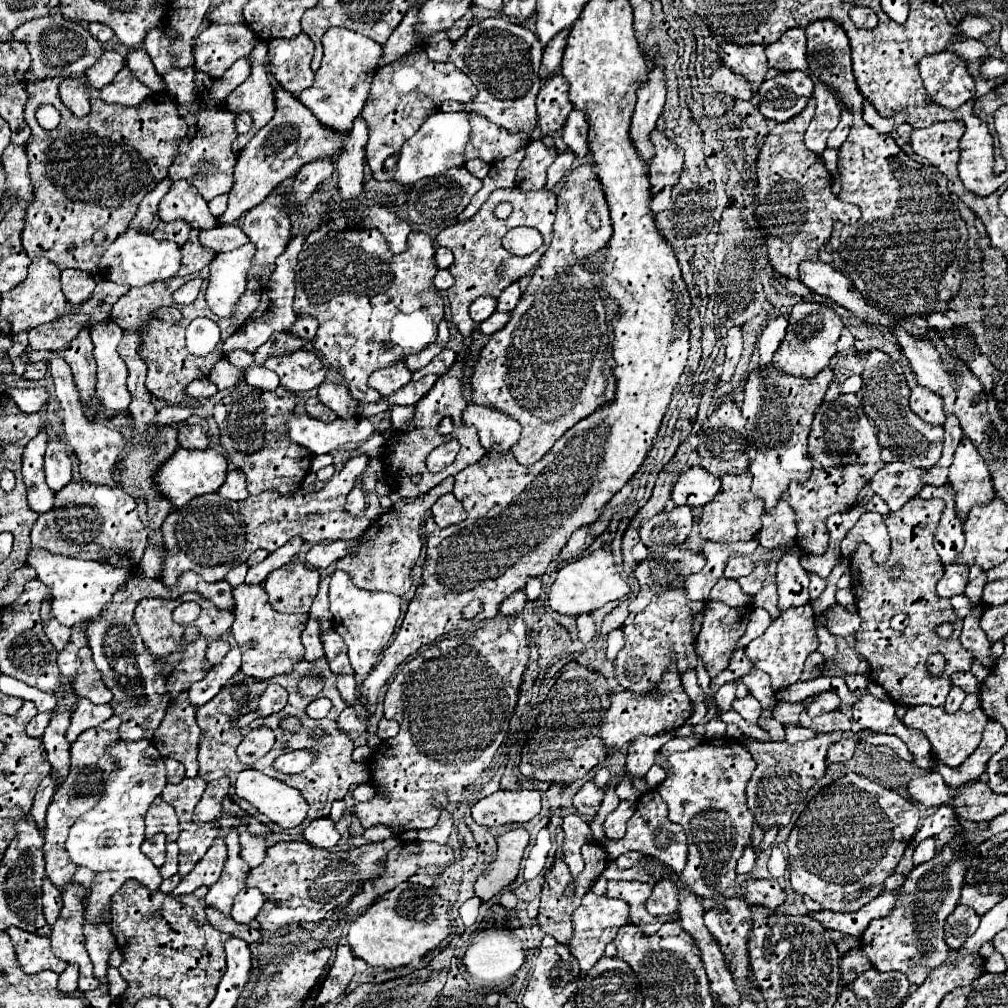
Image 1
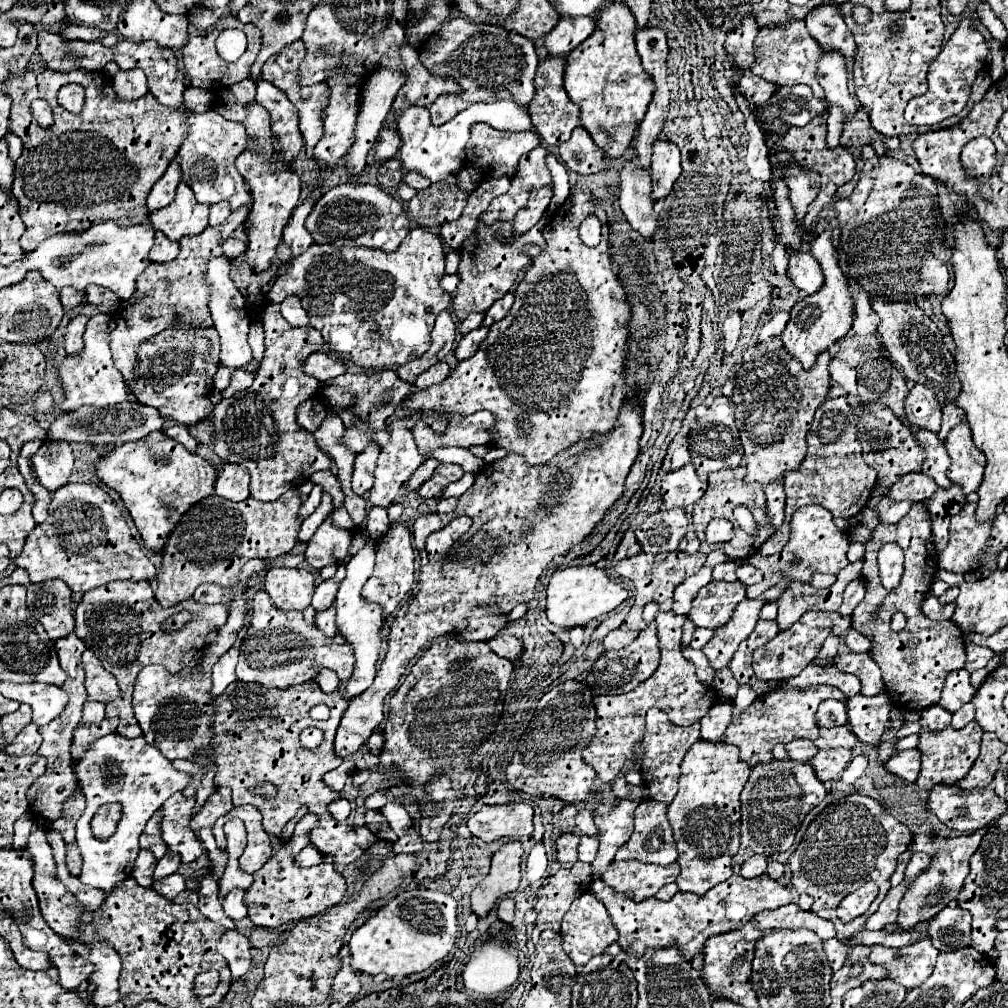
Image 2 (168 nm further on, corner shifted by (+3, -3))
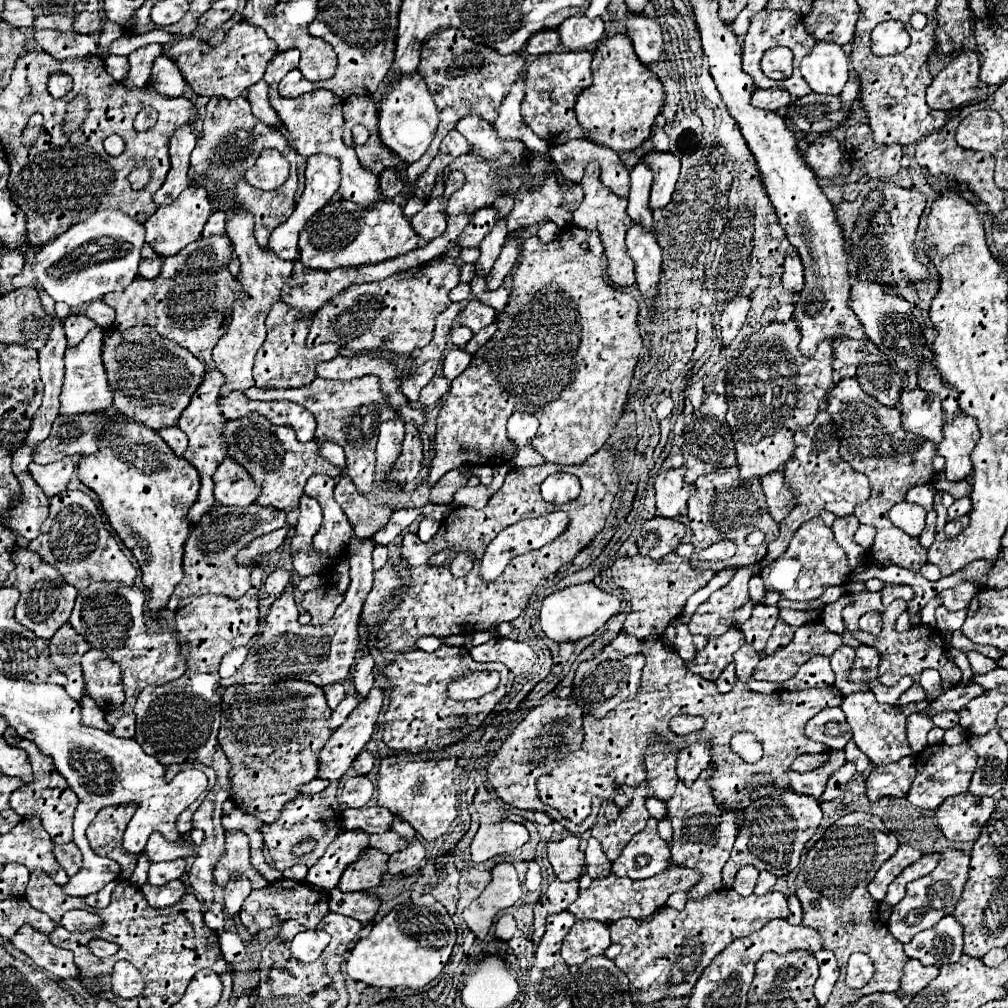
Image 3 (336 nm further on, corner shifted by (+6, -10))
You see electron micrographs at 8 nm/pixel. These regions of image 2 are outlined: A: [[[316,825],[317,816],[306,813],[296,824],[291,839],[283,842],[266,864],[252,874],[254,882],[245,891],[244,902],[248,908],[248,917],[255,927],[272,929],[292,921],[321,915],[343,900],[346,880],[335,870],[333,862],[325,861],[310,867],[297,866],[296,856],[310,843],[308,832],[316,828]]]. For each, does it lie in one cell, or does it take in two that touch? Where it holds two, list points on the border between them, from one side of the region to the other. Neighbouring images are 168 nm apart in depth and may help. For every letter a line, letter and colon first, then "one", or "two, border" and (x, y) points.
A: one

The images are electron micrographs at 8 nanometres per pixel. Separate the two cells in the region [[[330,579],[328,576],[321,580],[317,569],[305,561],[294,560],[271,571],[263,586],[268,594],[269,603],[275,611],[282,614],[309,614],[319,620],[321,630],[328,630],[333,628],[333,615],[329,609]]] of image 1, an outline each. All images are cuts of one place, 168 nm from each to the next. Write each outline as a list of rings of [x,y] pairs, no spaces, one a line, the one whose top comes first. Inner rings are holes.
[[[294,560],[271,571],[263,586],[268,594],[269,603],[275,611],[282,614],[309,614],[319,589],[320,580],[320,573],[317,569],[309,566],[305,561]]]
[[[331,577],[320,580],[319,589],[314,602],[312,602],[309,616],[317,618],[321,630],[333,628],[333,615],[329,609],[329,584]]]

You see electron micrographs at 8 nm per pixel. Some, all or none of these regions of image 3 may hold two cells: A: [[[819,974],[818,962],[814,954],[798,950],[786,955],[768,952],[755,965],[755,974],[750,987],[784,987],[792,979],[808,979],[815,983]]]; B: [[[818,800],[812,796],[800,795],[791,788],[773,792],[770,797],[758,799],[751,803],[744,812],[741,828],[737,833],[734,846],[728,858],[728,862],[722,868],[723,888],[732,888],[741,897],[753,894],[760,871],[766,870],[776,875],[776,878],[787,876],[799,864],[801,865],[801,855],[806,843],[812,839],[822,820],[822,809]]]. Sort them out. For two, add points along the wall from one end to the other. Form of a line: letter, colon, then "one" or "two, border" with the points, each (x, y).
A: one
B: two, border (760, 870), (751, 864), (744, 864), (736, 872), (731, 884), (732, 887)

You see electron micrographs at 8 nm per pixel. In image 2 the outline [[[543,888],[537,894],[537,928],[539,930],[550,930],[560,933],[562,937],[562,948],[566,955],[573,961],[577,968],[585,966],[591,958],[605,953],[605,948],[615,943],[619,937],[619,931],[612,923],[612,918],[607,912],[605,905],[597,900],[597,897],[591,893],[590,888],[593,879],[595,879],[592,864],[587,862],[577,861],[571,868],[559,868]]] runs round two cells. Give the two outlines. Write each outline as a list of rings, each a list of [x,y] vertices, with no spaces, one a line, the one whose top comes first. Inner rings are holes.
[[[577,861],[571,868],[559,868],[537,894],[537,928],[560,933],[563,916],[575,898],[590,891],[595,879],[592,864]]]
[[[588,891],[573,900],[571,907],[563,916],[560,935],[562,937],[562,948],[566,955],[577,968],[580,968],[585,966],[591,958],[604,954],[605,948],[617,941],[619,931],[615,923],[612,923],[612,918],[605,905],[597,900],[597,897],[591,891]]]

